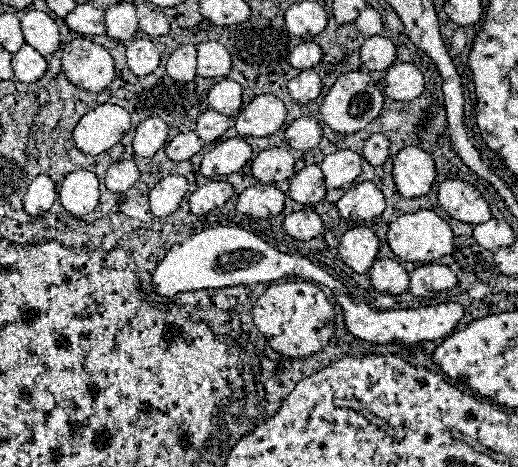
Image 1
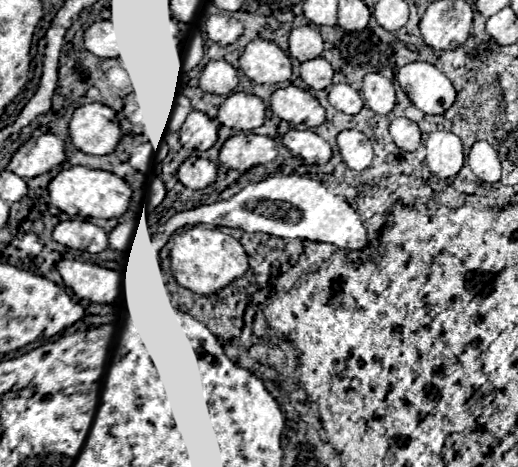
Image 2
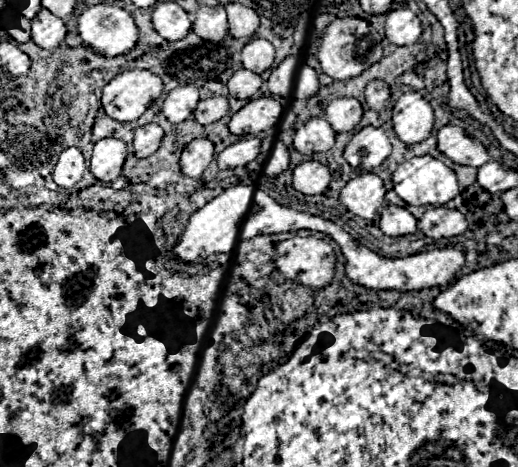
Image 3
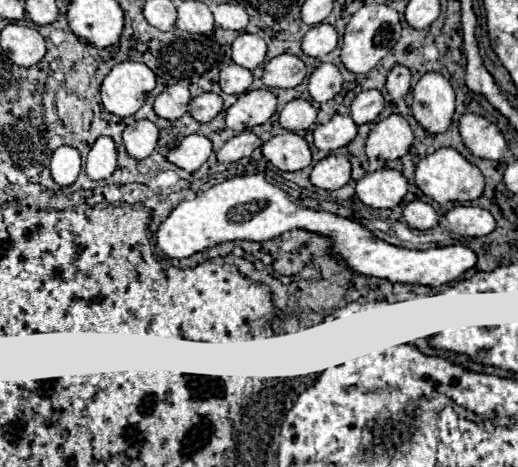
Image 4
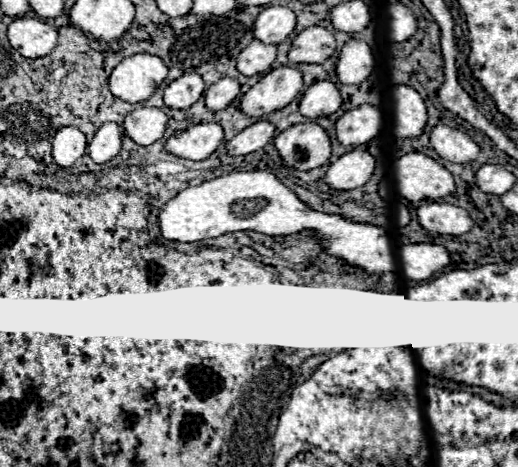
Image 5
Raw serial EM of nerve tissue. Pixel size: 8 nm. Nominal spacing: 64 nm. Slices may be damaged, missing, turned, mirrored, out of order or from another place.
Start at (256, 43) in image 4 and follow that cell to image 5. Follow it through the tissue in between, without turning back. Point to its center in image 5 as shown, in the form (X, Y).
(275, 24)

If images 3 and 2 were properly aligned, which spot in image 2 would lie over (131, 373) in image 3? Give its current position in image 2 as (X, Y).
(418, 369)

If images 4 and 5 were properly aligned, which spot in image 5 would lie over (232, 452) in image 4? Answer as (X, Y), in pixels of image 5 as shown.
(231, 442)

